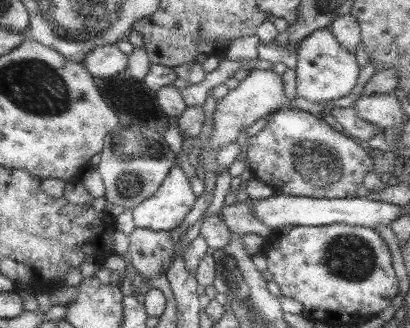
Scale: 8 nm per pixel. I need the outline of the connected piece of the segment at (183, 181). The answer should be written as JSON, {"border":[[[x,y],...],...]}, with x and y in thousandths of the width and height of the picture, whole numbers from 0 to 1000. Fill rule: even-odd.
{"border":[[[424,491],[383,582],[322,637],[327,692],[412,707],[437,692],[473,631],[471,613],[480,595],[466,588],[456,540]]]}

